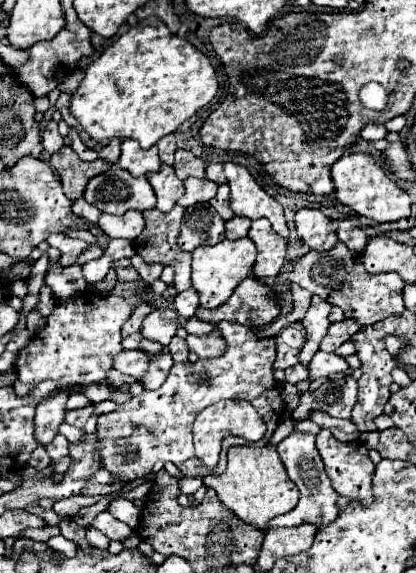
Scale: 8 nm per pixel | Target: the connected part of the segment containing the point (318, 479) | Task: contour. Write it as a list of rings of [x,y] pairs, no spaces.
[[[292,433],[284,441],[280,441],[280,445],[278,445],[278,453],[280,453],[280,459],[286,465],[288,477],[296,483],[296,487],[300,491],[300,501],[292,511],[270,519],[268,521],[270,529],[272,527],[298,527],[302,523],[310,523],[316,529],[322,529],[322,527],[328,527],[330,523],[334,523],[334,519],[338,519],[338,507],[336,507],[338,493],[334,491],[328,475],[324,471],[324,463],[322,463],[320,453],[314,445],[314,439],[316,439],[314,435]]]

